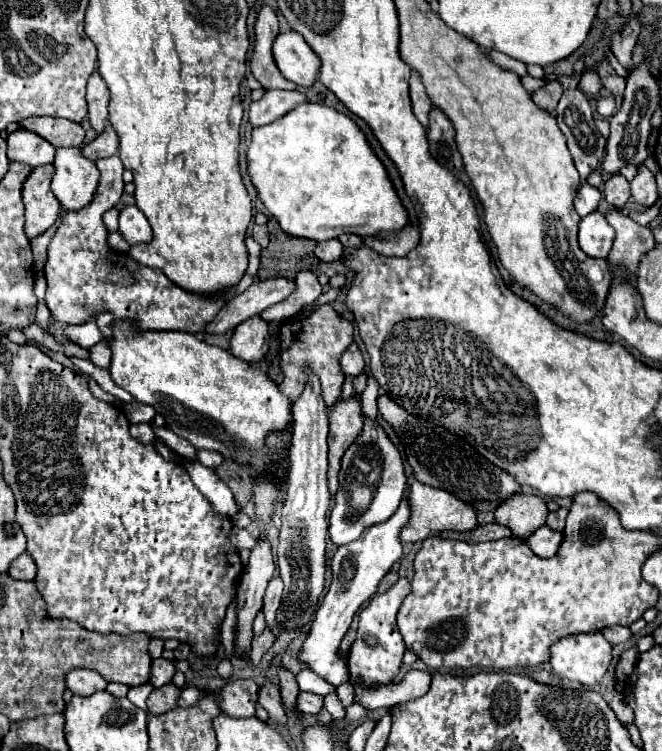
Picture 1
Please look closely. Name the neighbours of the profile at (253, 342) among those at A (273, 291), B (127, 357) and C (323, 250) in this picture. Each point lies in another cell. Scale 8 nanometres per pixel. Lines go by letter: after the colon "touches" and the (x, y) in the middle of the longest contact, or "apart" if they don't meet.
A: touches (246, 319)
B: touches (240, 359)
C: apart

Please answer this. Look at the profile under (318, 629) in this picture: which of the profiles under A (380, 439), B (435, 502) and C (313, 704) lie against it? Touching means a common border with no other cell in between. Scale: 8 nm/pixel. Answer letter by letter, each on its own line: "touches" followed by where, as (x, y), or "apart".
A: touches (373, 524)
B: touches (408, 521)
C: apart

